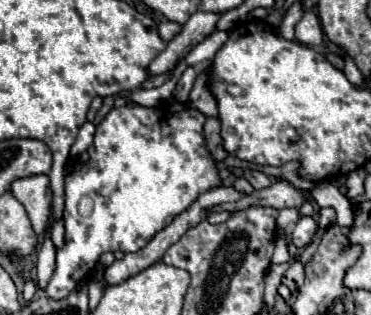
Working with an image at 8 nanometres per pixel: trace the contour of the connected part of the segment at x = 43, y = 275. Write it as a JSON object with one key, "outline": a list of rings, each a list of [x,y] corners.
{"outline":[[[47,234],[45,236],[45,242],[43,242],[41,250],[39,250],[39,260],[37,260],[37,284],[39,284],[41,290],[47,286],[49,278],[51,278],[55,270],[56,252],[57,248],[53,246],[51,236]]]}

